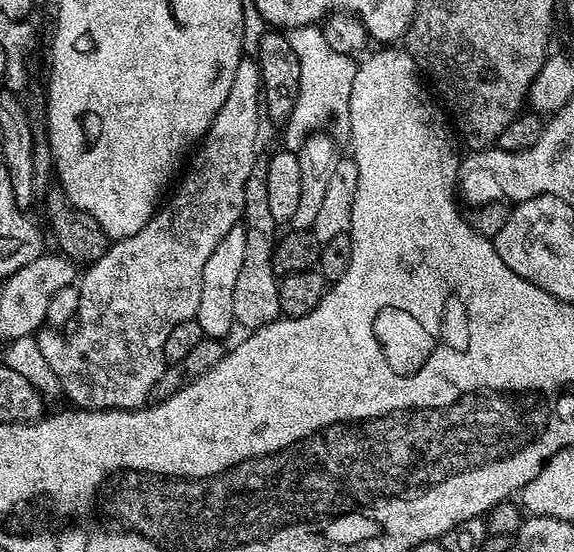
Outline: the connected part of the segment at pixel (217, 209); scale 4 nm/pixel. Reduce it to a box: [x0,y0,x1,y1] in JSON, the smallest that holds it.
[36,58,261,410]

